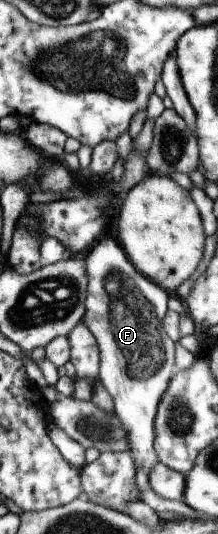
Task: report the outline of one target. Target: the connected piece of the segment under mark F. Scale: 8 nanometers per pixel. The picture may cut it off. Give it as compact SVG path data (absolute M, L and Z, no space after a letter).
M104 239L102 243L98 243L86 251L83 256L86 258L89 281L86 315L83 321L96 336L98 347L100 347L100 379L114 398L114 410L128 431L128 441L132 445L130 452L134 457L135 464L150 472L159 461L155 448L155 419L160 401L164 399L164 393L171 386L176 372L174 366L175 341L168 335L163 323L171 293L141 274L119 241Z

